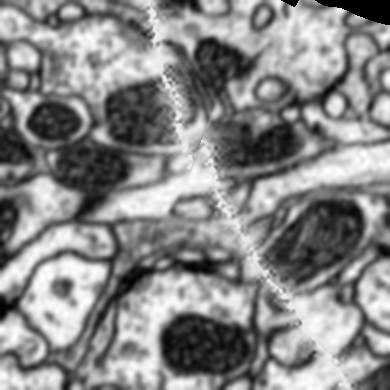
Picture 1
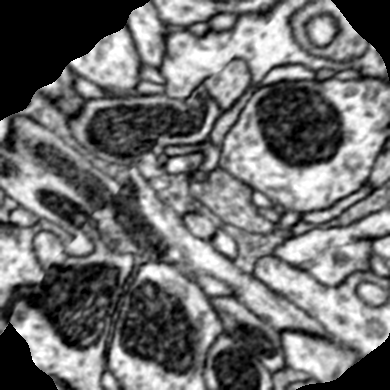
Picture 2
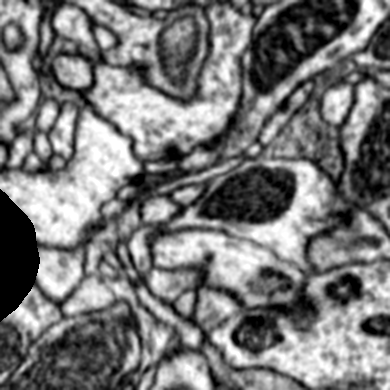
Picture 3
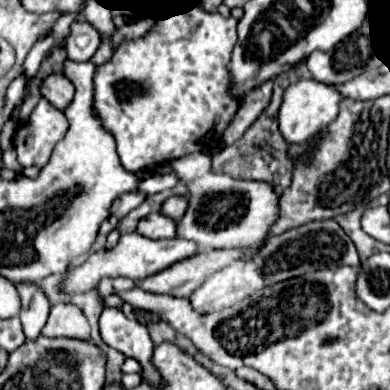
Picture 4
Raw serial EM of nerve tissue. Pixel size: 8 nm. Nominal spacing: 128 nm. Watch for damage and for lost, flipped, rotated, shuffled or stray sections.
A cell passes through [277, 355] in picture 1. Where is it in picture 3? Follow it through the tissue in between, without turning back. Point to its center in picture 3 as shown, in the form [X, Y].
[73, 72]

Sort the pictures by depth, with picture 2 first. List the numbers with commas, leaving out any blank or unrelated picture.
2, 1, 4, 3

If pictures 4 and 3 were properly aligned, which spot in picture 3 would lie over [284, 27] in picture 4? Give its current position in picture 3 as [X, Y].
[324, 16]

